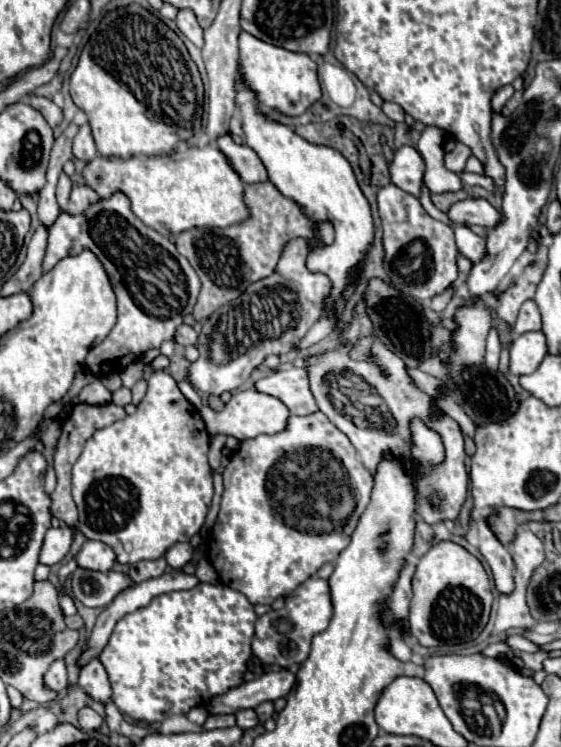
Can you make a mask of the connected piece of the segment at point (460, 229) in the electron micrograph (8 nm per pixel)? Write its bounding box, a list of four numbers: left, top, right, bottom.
[455,225,485,261]

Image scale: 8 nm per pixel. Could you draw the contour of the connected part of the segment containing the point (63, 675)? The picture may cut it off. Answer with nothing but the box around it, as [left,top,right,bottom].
[43,659,67,693]

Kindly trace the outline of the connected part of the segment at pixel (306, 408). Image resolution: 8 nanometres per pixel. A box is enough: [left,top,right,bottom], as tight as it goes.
[255,367,319,415]

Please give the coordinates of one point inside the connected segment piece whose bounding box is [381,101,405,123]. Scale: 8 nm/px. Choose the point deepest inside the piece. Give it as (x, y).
(392, 110)

